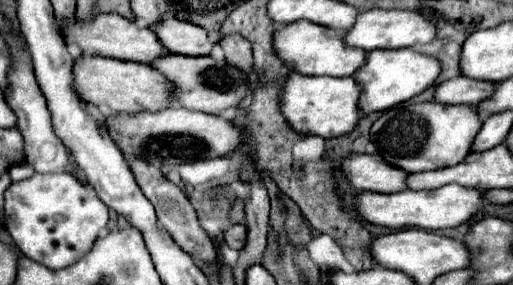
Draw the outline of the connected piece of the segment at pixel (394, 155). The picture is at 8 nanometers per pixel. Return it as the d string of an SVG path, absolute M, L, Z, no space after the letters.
M436 102L400 104L382 112L382 116L372 124L370 136L376 150L380 150L378 154L388 164L412 174L456 166L458 162L462 162L470 154L470 144L478 134L480 124L482 120L472 106L446 106Z

